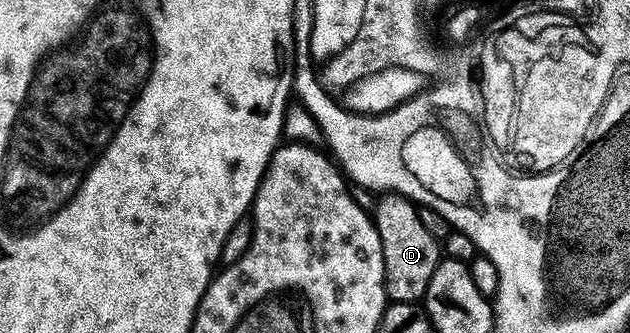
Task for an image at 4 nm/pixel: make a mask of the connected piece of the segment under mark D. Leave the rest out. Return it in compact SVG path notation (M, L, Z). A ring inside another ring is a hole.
M389 192L378 198L381 199L377 202L377 211L374 209L371 217L377 223L379 240L383 246L385 289L389 291L390 303L420 303L435 268L443 260L442 247L425 227L421 219L422 211L408 197Z

